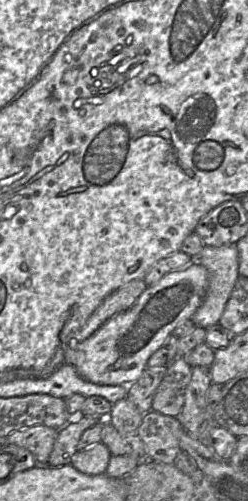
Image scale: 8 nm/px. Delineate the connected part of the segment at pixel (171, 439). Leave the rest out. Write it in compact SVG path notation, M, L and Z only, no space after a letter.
M152 410L144 414L137 434L145 445L146 458L164 464L174 464L182 451L179 445L182 429L184 427L176 417Z

